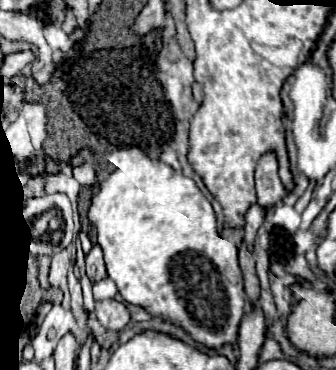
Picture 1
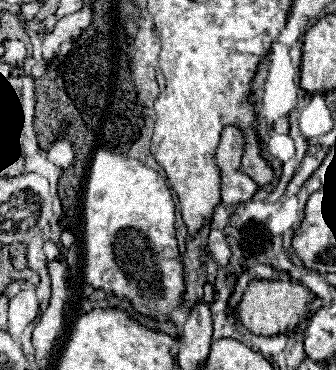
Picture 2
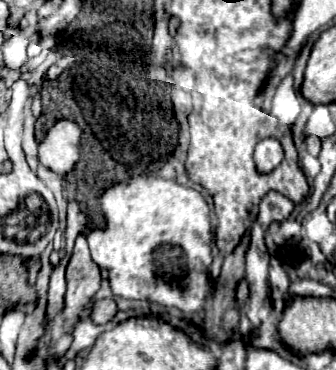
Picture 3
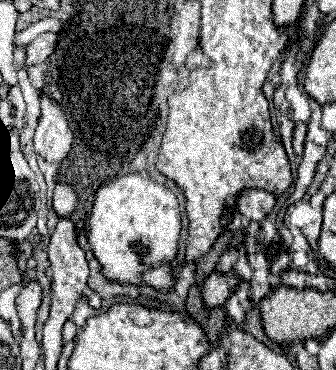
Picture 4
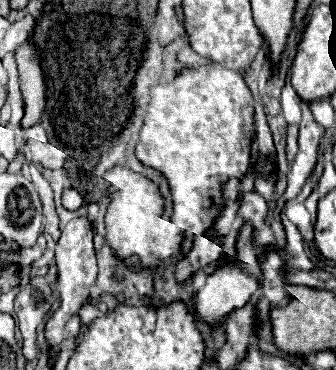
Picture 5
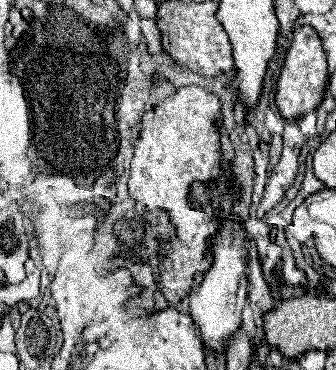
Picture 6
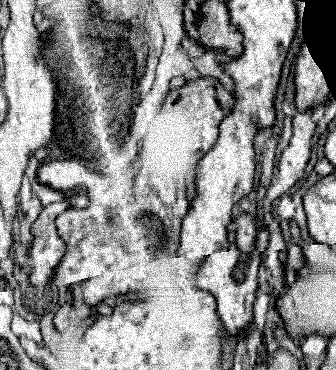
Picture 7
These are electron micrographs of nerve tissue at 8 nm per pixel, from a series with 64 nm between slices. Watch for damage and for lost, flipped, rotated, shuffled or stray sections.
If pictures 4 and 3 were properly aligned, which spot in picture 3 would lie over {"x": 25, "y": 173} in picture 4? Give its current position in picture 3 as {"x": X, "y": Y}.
{"x": 34, "y": 182}

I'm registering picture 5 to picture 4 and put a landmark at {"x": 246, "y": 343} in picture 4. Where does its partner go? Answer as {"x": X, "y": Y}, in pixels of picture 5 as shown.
{"x": 248, "y": 349}

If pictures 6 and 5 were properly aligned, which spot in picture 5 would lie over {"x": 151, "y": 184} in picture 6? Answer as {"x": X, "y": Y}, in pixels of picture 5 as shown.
{"x": 162, "y": 158}

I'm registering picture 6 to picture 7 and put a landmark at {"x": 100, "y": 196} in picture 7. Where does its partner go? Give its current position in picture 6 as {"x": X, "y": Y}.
{"x": 105, "y": 212}

